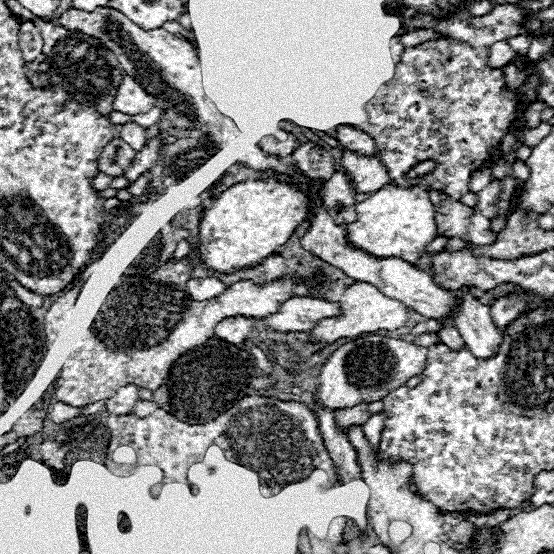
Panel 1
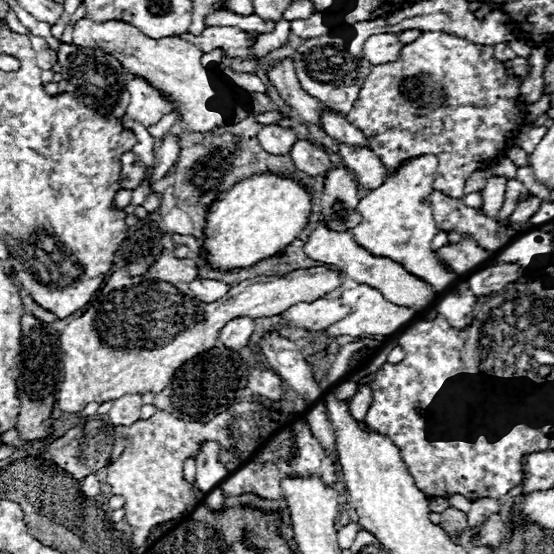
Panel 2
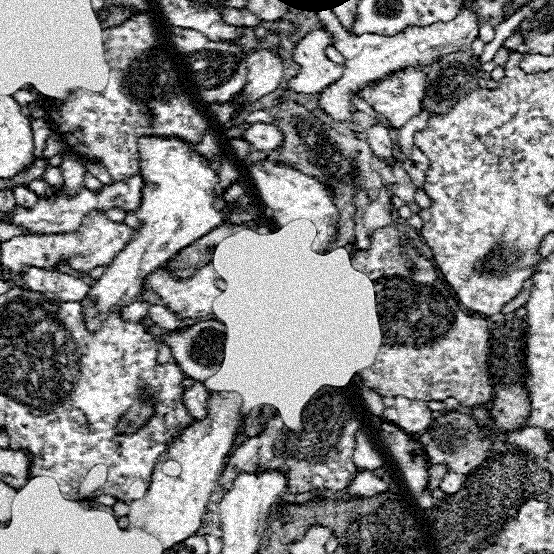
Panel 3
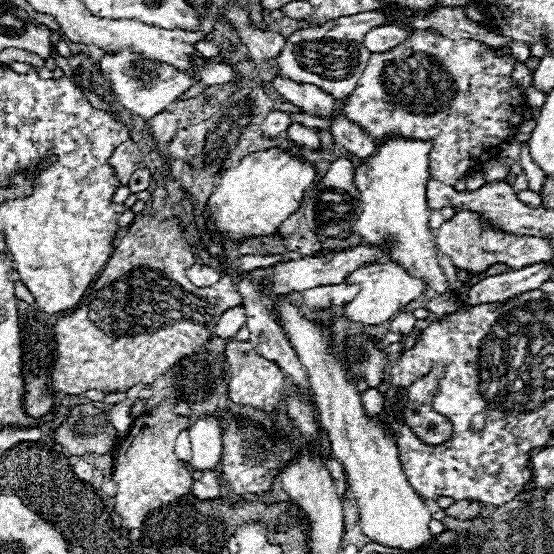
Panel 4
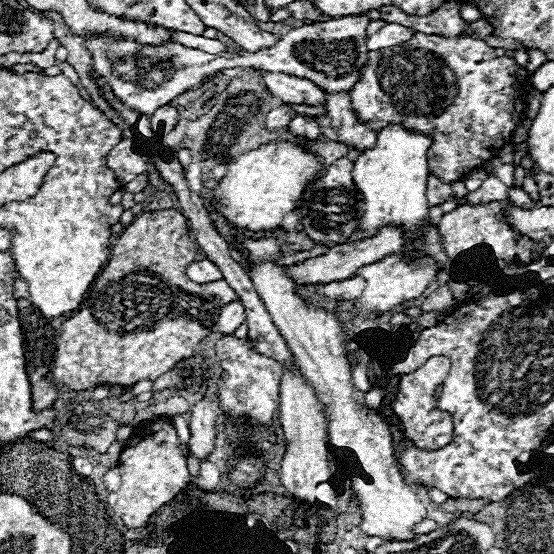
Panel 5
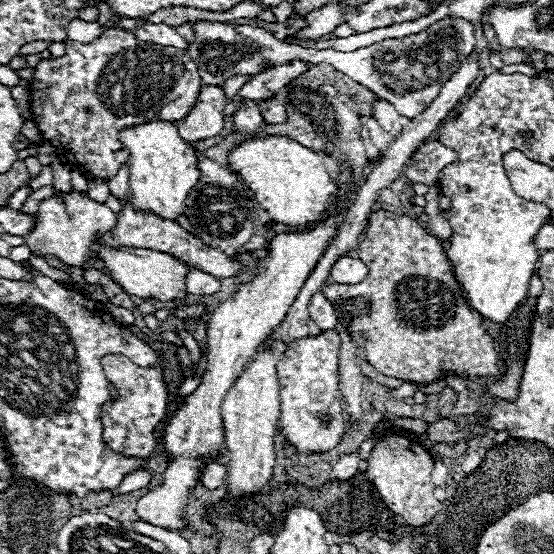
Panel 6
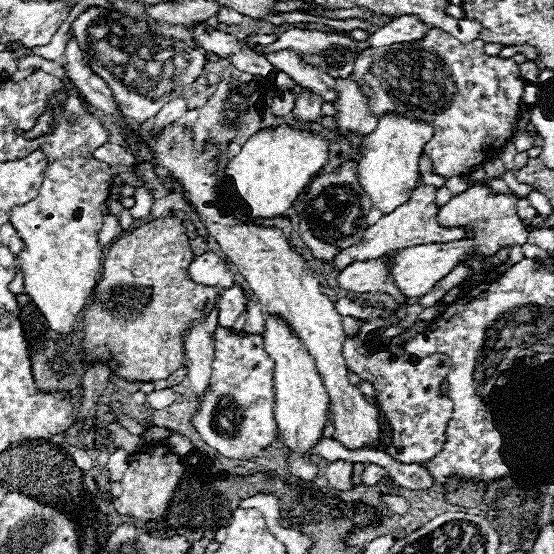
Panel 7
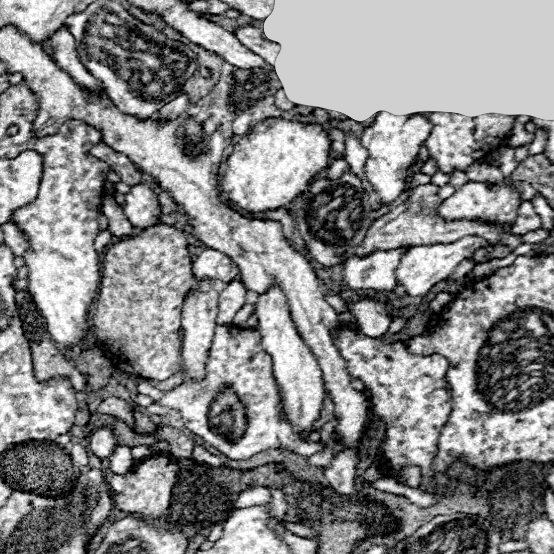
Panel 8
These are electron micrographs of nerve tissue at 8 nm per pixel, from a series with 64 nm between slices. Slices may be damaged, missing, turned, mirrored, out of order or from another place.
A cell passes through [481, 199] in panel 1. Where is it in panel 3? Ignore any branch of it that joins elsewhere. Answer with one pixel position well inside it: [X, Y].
[72, 168]

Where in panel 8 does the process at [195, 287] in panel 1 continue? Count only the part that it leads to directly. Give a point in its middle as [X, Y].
[211, 265]

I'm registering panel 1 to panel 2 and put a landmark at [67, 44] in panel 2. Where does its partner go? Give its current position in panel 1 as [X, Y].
[51, 29]

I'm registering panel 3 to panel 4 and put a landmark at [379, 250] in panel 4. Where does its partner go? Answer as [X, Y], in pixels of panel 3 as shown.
[190, 243]

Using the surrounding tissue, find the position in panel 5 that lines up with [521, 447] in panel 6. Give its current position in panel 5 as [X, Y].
[32, 447]

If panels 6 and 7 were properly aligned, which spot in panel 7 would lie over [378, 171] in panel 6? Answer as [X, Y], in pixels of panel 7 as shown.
[175, 171]

